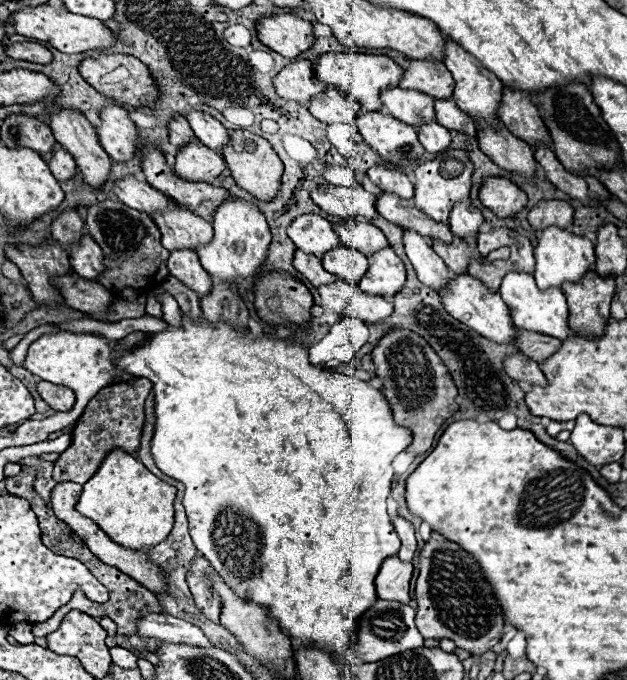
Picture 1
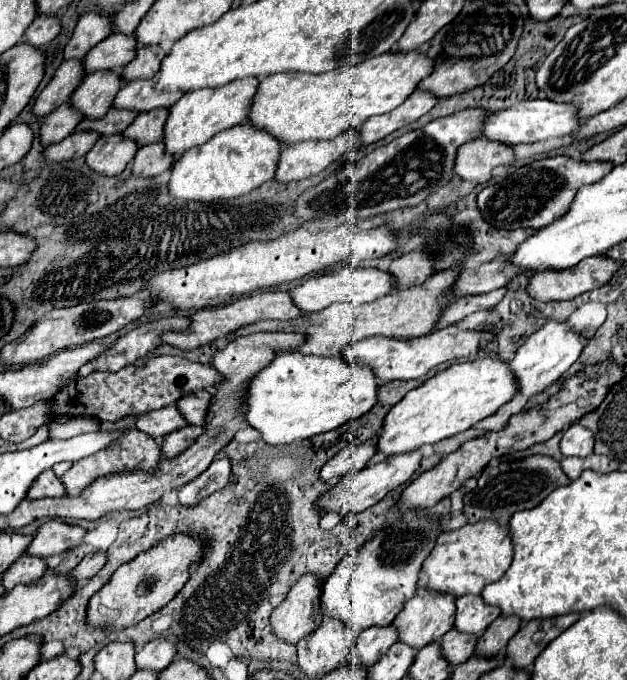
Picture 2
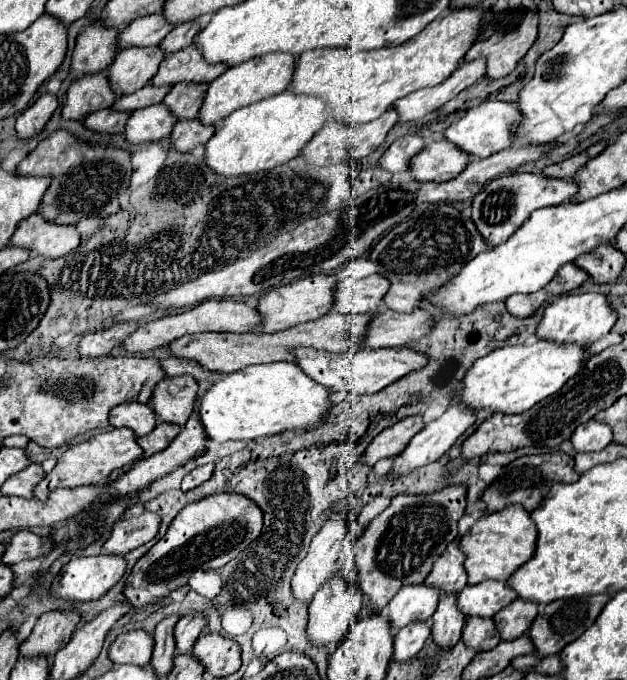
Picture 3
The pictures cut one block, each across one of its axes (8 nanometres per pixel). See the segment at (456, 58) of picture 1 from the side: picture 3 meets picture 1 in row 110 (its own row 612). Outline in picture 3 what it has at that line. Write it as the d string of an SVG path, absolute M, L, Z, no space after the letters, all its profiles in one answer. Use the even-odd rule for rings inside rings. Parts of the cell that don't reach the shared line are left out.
M484 580L474 586L466 586L458 594L458 608L466 616L492 618L504 606L508 606L518 594L508 586L508 582Z

